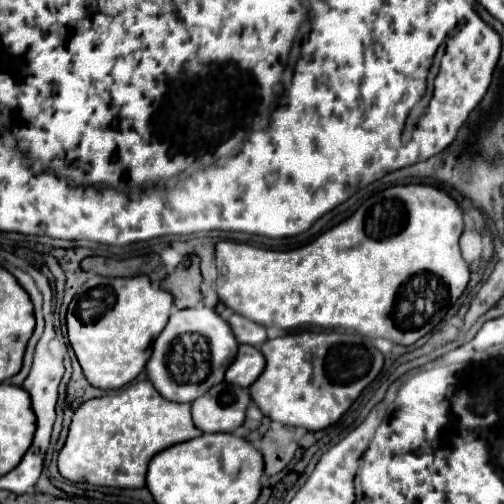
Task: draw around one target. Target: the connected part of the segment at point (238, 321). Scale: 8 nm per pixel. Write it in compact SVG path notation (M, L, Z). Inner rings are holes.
M233 314L229 318L229 324L231 324L231 330L233 334L237 336L237 340L241 344L251 344L251 346L259 346L267 340L267 332L265 332L265 326L261 324L255 324L239 314Z

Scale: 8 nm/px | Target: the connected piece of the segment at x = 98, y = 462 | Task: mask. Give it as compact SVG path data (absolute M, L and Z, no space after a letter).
M149 380L133 382L115 396L83 402L69 426L69 436L59 452L59 472L71 482L89 482L113 488L143 488L149 460L179 442L201 436L191 420L191 404L163 400Z

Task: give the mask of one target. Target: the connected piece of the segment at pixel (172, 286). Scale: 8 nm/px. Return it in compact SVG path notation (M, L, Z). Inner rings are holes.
M189 256L183 260L173 274L169 274L161 286L173 294L177 308L189 308L195 306L201 296L201 272L199 272L199 258Z

